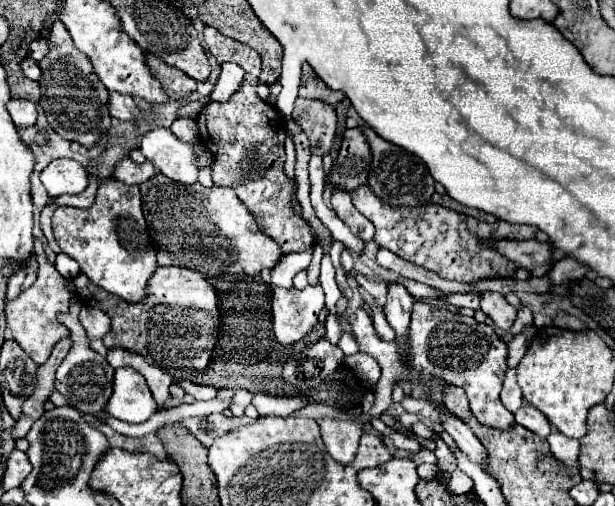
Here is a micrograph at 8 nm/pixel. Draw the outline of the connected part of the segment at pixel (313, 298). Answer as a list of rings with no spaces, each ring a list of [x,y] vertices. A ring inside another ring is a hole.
[[[307,286],[303,290],[275,288],[271,296],[275,340],[283,346],[299,342],[317,324],[323,306],[325,294],[321,286]]]

